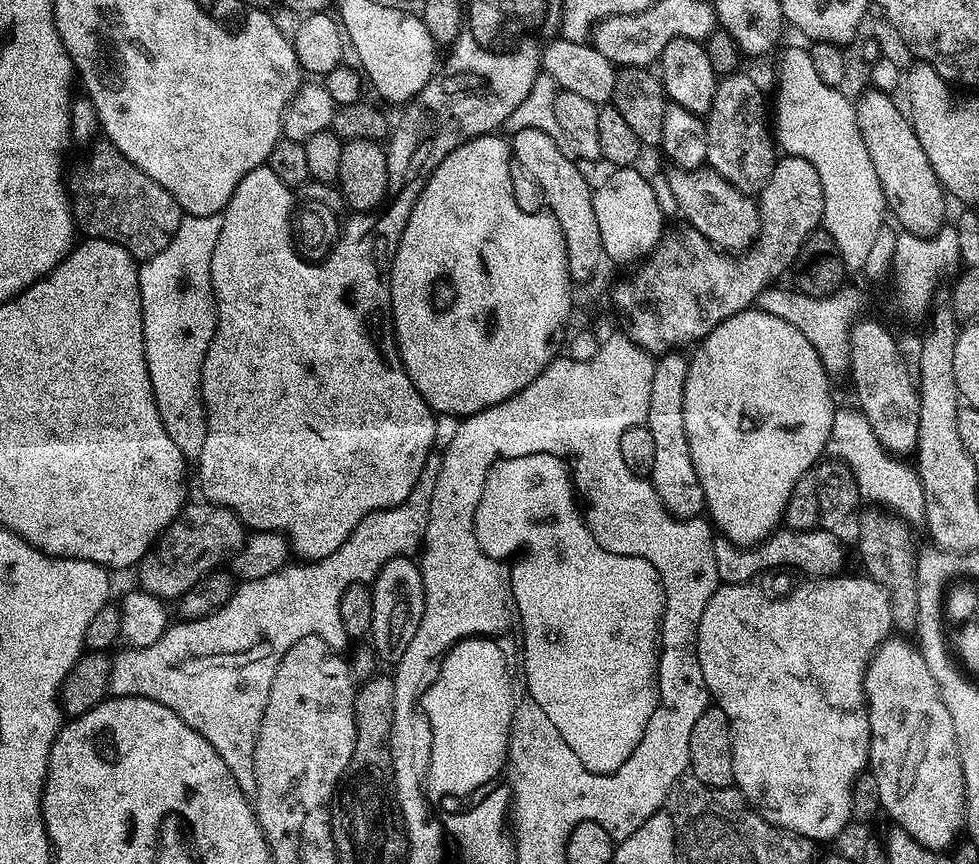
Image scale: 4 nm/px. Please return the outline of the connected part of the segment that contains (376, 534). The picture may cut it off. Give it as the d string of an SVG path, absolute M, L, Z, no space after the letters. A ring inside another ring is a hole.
M432 451L426 458L426 466L416 483L416 489L398 506L383 508L381 512L372 512L334 550L334 554L326 554L326 558L315 562L292 562L280 572L270 574L267 578L246 580L236 585L236 593L214 614L197 620L184 620L180 624L173 623L154 642L154 646L145 648L125 647L124 652L114 656L112 672L108 675L108 692L112 696L141 696L154 702L162 702L190 730L202 734L214 750L218 750L218 758L230 766L230 774L234 774L234 782L248 797L256 795L256 771L254 770L254 750L256 739L262 726L262 718L266 710L266 702L270 698L270 686L274 682L274 674L290 646L307 636L317 636L333 650L344 650L350 644L350 637L342 626L340 603L342 594L351 584L368 584L386 566L388 560L399 556L411 557L421 551L428 525L428 507L434 494L434 486L438 482L438 474L442 470L441 453Z

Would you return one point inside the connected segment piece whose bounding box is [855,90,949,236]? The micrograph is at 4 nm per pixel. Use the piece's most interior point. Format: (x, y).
(913, 195)

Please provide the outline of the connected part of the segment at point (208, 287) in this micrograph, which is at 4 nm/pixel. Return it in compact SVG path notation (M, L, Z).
M185 215L180 221L170 246L139 265L142 334L154 402L162 418L162 426L166 428L166 434L174 438L174 446L182 450L185 460L189 462L199 461L202 446L206 443L208 415L204 413L204 399L200 393L200 375L206 350L210 350L210 342L216 333L216 299L210 278L210 258L218 242L218 234L222 234L222 215Z

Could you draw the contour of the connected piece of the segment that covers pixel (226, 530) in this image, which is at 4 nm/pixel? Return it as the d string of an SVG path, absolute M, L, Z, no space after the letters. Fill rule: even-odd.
M185 503L179 509L176 521L160 535L138 565L139 587L165 602L179 601L190 586L227 565L244 548L246 525L233 512L220 504L192 503Z

